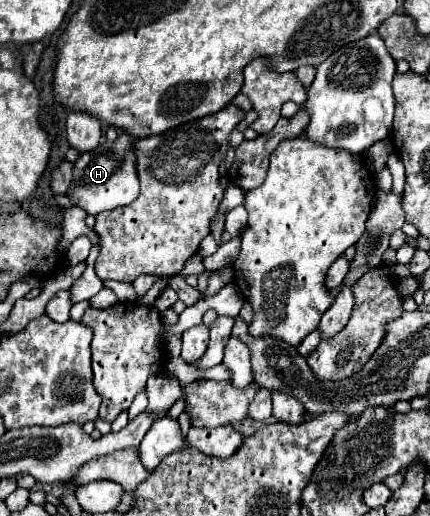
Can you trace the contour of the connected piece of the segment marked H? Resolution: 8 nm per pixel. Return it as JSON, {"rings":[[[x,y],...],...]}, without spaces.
{"rings":[[[120,132],[114,142],[106,140],[94,152],[84,152],[74,164],[74,182],[68,198],[92,216],[104,210],[132,204],[138,198],[138,190],[140,190],[134,142],[136,142],[134,136],[130,136],[128,132]]]}

